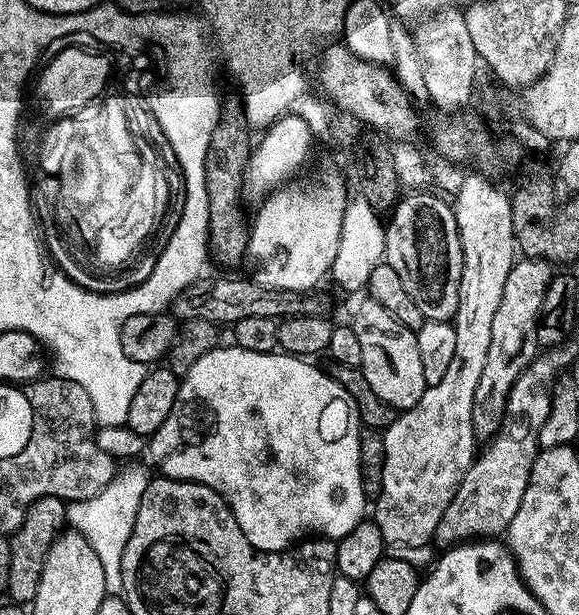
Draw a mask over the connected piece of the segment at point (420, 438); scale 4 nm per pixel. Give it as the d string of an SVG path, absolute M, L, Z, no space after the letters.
M462 270L460 304L452 319L456 352L452 352L448 372L444 372L440 384L427 386L424 396L420 396L411 410L401 411L393 424L381 431L384 472L382 490L376 499L376 521L383 540L391 547L422 546L433 539L444 508L452 504L452 496L456 496L464 472L468 472L476 457L472 400L484 369L484 359L488 356L492 320L496 317L496 307L480 306L478 288L480 280L476 270Z

